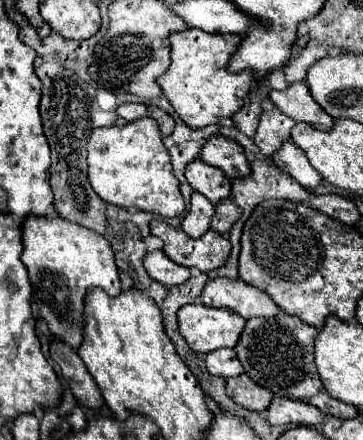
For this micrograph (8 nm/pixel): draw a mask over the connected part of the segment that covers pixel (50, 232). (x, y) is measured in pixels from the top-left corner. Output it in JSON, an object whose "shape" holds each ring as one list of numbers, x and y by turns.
{"shape":[[28,217,28,221,24,221,24,227,22,227,22,243,24,243,22,261,28,267,30,283,34,289,34,303,38,305,40,317,48,323,50,333,58,341,62,341,68,347,72,347,74,351,78,351,78,347,84,341,82,337,84,337,84,297,86,297,86,293,92,287,100,287,100,289,108,291,108,295,112,295,112,297,118,297,122,293,118,267,114,263,114,253,112,253,108,241,102,235,98,235,96,231,82,229,80,225,72,225,72,223,64,221,62,217,56,217,56,219]]}

